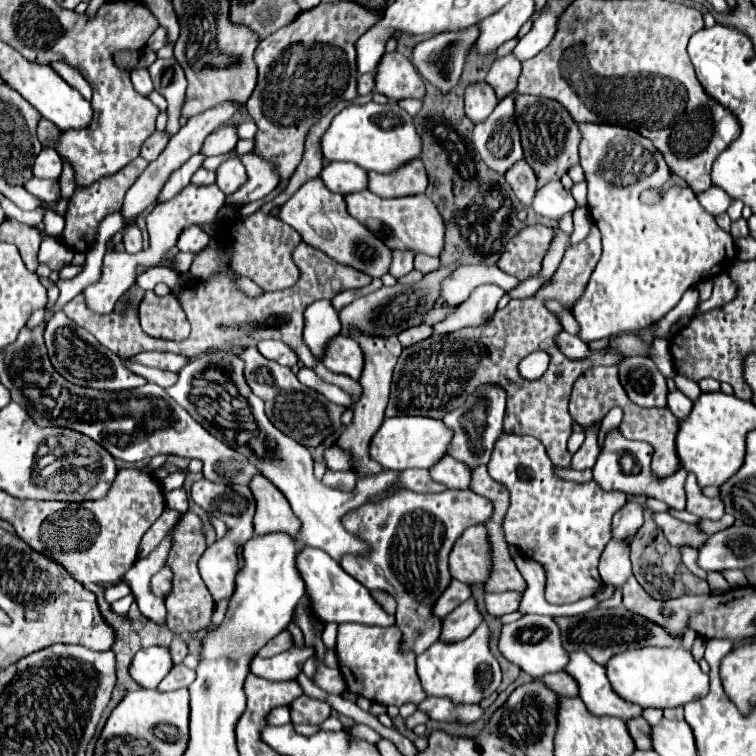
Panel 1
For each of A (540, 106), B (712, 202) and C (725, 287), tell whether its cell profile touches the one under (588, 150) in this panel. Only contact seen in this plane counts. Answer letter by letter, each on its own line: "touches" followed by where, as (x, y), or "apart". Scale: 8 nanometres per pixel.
A: touches (579, 143)
B: touches (703, 207)
C: touches (719, 273)

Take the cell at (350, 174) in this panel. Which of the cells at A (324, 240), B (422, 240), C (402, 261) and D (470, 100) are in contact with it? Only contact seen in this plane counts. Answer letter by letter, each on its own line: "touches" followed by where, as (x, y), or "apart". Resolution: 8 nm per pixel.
A: touches (329, 189)
B: touches (355, 192)
C: apart
D: apart

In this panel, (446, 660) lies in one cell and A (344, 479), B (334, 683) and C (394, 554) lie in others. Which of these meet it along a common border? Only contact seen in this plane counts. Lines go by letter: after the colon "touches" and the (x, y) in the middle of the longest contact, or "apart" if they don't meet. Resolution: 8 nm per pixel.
A: apart
B: apart
C: touches (427, 648)

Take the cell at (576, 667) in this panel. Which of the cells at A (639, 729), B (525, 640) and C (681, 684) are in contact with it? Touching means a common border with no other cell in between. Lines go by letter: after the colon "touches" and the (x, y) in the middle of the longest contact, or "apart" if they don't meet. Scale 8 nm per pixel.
A: touches (633, 717)
B: touches (567, 661)
C: touches (617, 693)

